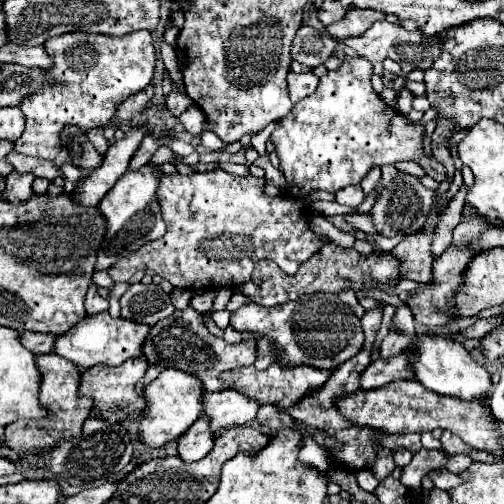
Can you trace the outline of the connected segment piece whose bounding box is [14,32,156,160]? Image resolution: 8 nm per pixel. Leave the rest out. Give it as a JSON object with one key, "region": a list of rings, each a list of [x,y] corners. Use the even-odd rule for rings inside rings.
{"region":[[[70,32],[68,36],[48,40],[46,50],[54,60],[54,66],[46,70],[46,76],[58,84],[44,84],[40,94],[22,100],[20,110],[24,112],[26,128],[14,142],[14,150],[48,160],[54,160],[62,148],[60,130],[64,124],[78,124],[84,130],[106,126],[114,116],[114,106],[148,86],[156,68],[156,52],[150,32],[132,32],[118,38]]]}

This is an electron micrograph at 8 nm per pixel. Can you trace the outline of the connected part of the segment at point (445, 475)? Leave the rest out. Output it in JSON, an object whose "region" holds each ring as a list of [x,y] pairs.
{"region":[[[436,470],[436,472],[432,472],[432,482],[440,490],[450,490],[450,488],[460,486],[464,480],[460,480],[460,476],[450,470]]]}

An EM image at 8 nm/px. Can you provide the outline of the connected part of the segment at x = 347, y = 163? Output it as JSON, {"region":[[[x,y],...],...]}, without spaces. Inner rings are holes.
{"region":[[[346,58],[342,66],[334,72],[328,72],[320,78],[318,90],[296,102],[292,112],[280,120],[278,128],[272,132],[272,142],[276,146],[278,158],[280,158],[280,170],[286,176],[288,192],[294,196],[308,196],[310,190],[326,190],[336,194],[340,188],[346,188],[350,184],[360,184],[362,178],[374,168],[382,168],[386,164],[396,162],[416,162],[426,170],[426,176],[434,178],[436,182],[446,180],[446,168],[430,154],[424,152],[424,126],[420,122],[410,122],[404,114],[390,108],[380,94],[372,88],[372,64],[364,58]]]}

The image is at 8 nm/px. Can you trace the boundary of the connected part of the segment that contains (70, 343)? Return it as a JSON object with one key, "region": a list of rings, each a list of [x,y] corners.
{"region":[[[108,312],[86,316],[82,322],[78,322],[66,334],[58,336],[56,354],[78,364],[82,370],[92,368],[96,364],[118,366],[126,358],[144,356],[144,342],[148,338],[150,328],[152,326],[148,326],[148,324],[138,324],[138,322],[132,322],[126,318],[112,318]]]}

